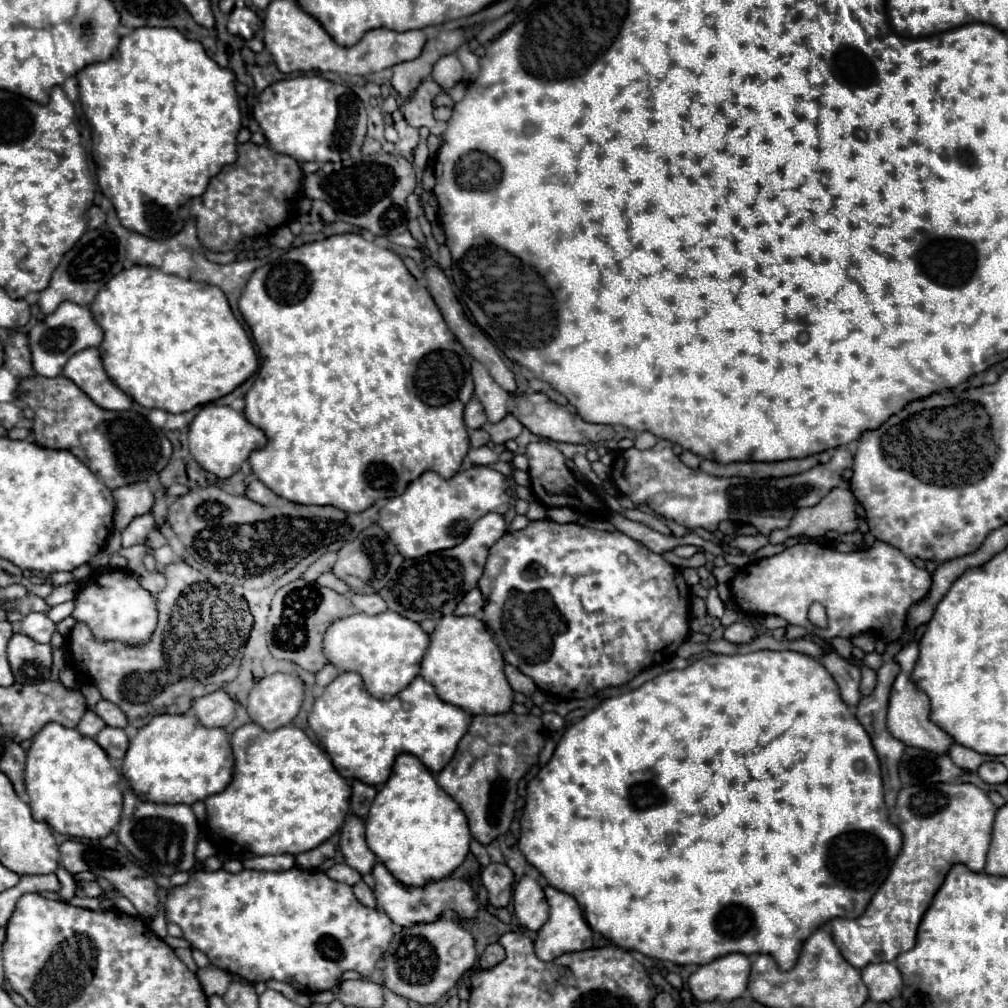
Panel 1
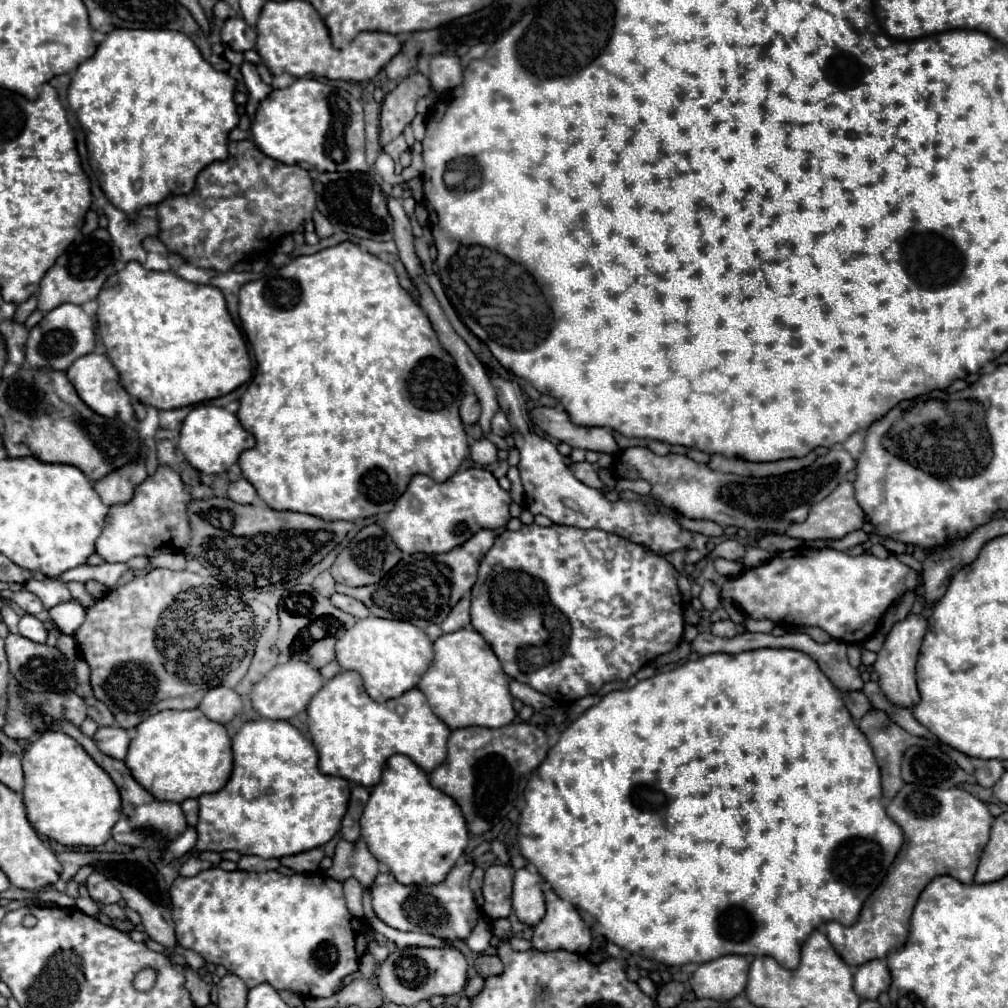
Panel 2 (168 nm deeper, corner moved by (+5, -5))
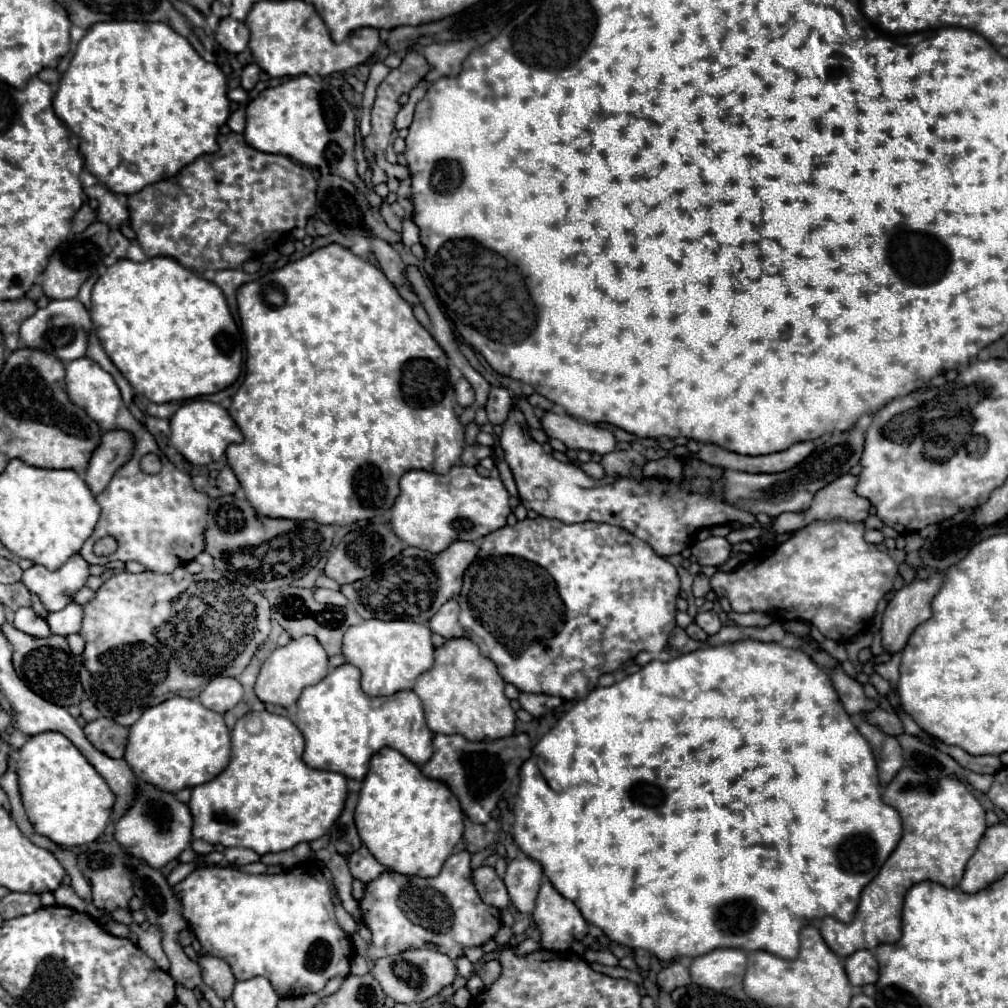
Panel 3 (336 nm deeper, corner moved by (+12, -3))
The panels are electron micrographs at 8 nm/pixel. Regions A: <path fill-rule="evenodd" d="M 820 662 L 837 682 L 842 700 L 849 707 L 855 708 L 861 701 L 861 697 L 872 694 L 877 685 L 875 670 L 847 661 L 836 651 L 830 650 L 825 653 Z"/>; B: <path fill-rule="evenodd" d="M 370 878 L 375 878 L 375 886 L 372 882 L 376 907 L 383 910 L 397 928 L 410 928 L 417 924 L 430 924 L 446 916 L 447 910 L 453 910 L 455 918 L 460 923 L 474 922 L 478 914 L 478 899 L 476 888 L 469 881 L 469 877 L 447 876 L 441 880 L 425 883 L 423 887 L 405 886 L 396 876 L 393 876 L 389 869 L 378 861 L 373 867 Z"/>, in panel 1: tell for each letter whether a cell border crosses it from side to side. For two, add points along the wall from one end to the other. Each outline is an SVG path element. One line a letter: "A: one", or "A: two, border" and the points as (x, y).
A: two, border (859, 666), (861, 677), (859, 691), (862, 696)
B: one

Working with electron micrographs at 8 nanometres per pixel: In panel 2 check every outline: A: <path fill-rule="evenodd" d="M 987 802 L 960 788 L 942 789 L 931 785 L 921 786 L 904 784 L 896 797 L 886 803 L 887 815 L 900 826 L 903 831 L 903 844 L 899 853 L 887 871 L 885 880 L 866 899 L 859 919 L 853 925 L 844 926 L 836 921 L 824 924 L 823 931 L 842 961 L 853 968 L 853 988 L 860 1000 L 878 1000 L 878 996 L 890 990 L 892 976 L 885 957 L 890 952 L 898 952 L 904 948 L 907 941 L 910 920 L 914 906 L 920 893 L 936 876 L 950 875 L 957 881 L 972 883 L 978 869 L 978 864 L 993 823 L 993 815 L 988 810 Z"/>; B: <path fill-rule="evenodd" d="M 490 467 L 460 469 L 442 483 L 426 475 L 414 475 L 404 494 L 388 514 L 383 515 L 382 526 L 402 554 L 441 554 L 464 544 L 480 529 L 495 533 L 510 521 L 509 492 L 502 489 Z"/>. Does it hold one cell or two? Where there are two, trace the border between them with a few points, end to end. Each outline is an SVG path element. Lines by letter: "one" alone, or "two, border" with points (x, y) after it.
A: two, border (884, 959), (873, 958), (854, 969)
B: one

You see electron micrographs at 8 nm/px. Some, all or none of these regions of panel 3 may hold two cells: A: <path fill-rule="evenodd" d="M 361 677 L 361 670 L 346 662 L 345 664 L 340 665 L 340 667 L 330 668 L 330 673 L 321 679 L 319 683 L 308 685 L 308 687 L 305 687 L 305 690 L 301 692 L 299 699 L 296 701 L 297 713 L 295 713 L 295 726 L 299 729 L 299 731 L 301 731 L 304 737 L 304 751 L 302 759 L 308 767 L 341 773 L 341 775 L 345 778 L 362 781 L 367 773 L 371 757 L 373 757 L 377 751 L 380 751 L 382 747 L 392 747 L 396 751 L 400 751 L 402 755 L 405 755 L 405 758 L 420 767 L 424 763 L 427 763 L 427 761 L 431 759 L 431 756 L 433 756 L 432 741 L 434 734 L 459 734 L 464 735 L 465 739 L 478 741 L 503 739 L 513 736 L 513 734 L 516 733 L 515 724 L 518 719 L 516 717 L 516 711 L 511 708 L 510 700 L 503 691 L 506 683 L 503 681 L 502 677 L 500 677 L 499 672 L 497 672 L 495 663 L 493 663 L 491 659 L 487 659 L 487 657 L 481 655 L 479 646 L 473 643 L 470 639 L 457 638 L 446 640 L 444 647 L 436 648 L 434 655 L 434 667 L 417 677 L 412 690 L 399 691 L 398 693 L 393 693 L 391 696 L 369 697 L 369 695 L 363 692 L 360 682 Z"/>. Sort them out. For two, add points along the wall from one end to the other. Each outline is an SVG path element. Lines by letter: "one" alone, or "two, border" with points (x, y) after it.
A: two, border (411, 690), (421, 702), (426, 725), (434, 733)

